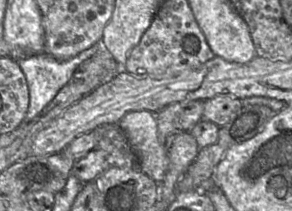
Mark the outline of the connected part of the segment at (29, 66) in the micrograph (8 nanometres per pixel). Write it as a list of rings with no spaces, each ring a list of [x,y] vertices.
[[[96,43],[67,60],[55,59],[45,52],[17,60],[29,91],[29,105],[24,122],[35,119],[59,90],[72,79],[79,65],[100,50],[101,43]]]

